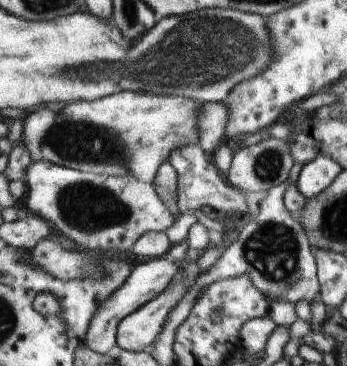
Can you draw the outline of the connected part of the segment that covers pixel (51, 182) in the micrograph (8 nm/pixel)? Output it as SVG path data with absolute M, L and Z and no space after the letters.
M49 160L33 162L25 176L23 203L70 240L90 250L132 251L148 232L164 232L176 216L151 183L137 178L99 175L62 166Z

